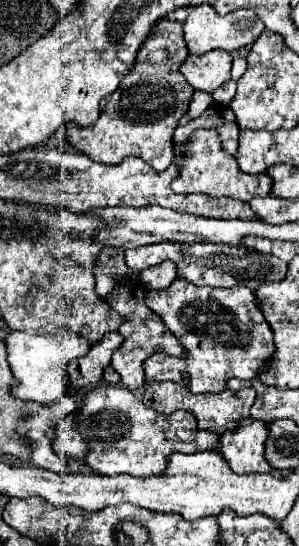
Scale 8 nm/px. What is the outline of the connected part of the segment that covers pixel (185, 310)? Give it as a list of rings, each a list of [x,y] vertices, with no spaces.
[[[178,277],[166,291],[148,291],[146,295],[146,305],[166,321],[166,327],[180,339],[180,343],[186,347],[188,355],[186,357],[170,357],[166,353],[154,353],[144,369],[146,369],[146,383],[156,383],[156,381],[182,381],[182,373],[186,371],[190,375],[188,389],[192,393],[218,393],[226,389],[226,381],[236,377],[236,379],[256,379],[258,373],[266,367],[266,361],[274,355],[274,335],[270,325],[266,323],[262,311],[258,309],[258,301],[254,297],[254,291],[238,285],[230,289],[222,287],[200,287],[200,285],[190,285],[190,281]]]

